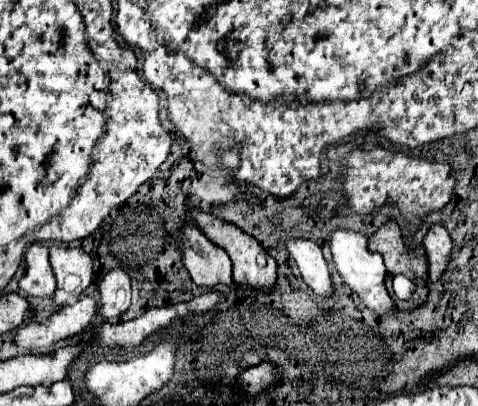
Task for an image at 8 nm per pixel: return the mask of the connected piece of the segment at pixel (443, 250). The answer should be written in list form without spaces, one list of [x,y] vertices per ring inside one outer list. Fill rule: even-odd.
[[[432,225],[428,235],[424,237],[424,249],[430,261],[430,281],[436,283],[440,275],[446,271],[450,253],[452,253],[452,239],[444,225]]]

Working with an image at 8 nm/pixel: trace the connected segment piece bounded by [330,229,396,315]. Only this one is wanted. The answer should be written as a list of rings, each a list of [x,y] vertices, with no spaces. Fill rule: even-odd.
[[[336,229],[336,231],[330,235],[330,249],[332,249],[332,255],[334,255],[336,269],[338,269],[338,273],[342,275],[342,281],[344,281],[372,311],[376,311],[378,315],[386,315],[386,313],[392,313],[392,311],[396,309],[396,307],[394,307],[394,301],[390,299],[390,295],[388,295],[388,291],[386,291],[386,285],[384,285],[386,267],[384,267],[382,255],[380,255],[380,253],[372,253],[372,251],[368,249],[368,237],[360,235],[358,231]]]

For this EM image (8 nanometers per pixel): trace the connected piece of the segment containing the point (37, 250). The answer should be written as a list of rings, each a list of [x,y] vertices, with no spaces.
[[[34,243],[26,251],[26,271],[20,277],[20,293],[26,297],[52,297],[56,279],[48,261],[48,247]]]

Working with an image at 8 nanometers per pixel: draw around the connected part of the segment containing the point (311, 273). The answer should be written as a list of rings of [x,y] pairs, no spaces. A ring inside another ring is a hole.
[[[292,239],[286,243],[288,253],[294,257],[302,279],[308,283],[308,287],[322,297],[332,297],[334,295],[334,285],[330,279],[328,263],[322,257],[322,249],[314,241],[304,241],[304,239]]]

